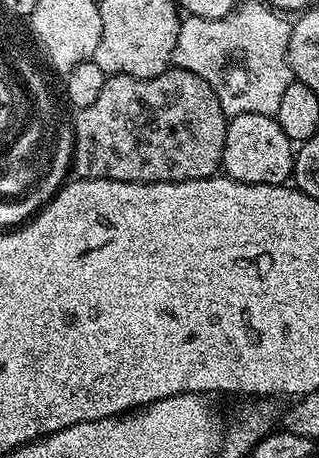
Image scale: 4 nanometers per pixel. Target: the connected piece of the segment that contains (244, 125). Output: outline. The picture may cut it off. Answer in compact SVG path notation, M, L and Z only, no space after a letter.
M235 114L226 123L222 170L225 177L248 184L280 186L289 183L296 150L277 117L269 114Z

